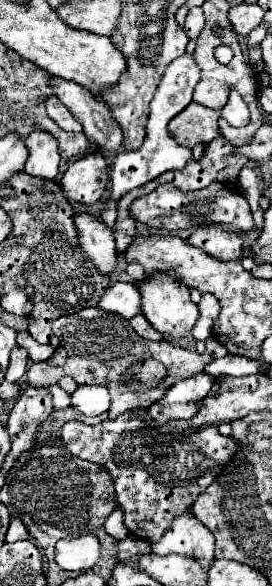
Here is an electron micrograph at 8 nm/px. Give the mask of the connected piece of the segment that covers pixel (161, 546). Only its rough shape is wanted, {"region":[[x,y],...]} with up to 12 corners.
{"region":[[192,512],[176,516],[152,552],[190,554],[208,570],[214,536]]}

